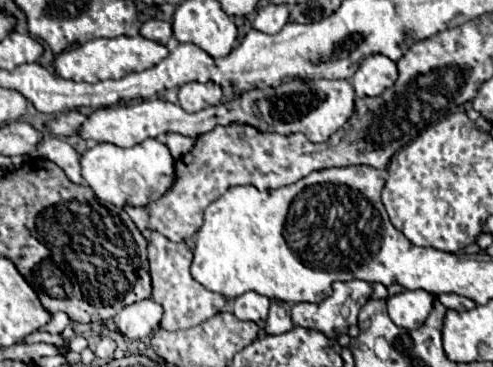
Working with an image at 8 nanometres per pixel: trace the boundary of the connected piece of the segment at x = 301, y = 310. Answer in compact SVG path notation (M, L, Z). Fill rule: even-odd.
M354 280L354 282L336 282L334 284L334 294L328 296L326 300L322 300L320 304L308 304L308 302L294 304L292 306L292 322L296 326L318 330L318 332L326 334L330 340L336 340L340 334L348 332L348 328L352 324L356 324L358 312L368 302L370 294L372 294L372 286L368 282L358 282L358 280Z

